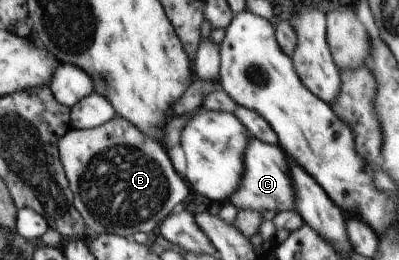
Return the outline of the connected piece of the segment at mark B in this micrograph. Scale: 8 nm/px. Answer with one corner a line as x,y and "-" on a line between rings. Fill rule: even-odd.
117,115
95,128
83,130
71,128
58,140
58,149
76,209
82,213
82,219
86,221
86,225
96,229
94,233
96,235
100,234
102,229
112,229
107,234
126,238
132,238
138,232
152,235
152,231
165,221
170,211
178,203
182,203
188,195
186,183
174,171
162,145
156,139
144,135
142,131
138,133
138,127
134,127
130,121

